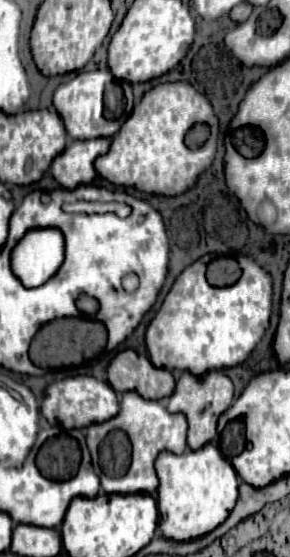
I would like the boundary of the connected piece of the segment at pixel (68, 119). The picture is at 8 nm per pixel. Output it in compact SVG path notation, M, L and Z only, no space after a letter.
M81 71L75 79L59 85L53 93L53 105L73 139L97 139L97 137L111 137L119 131L125 117L117 121L107 121L103 117L103 89L109 81L109 71Z

